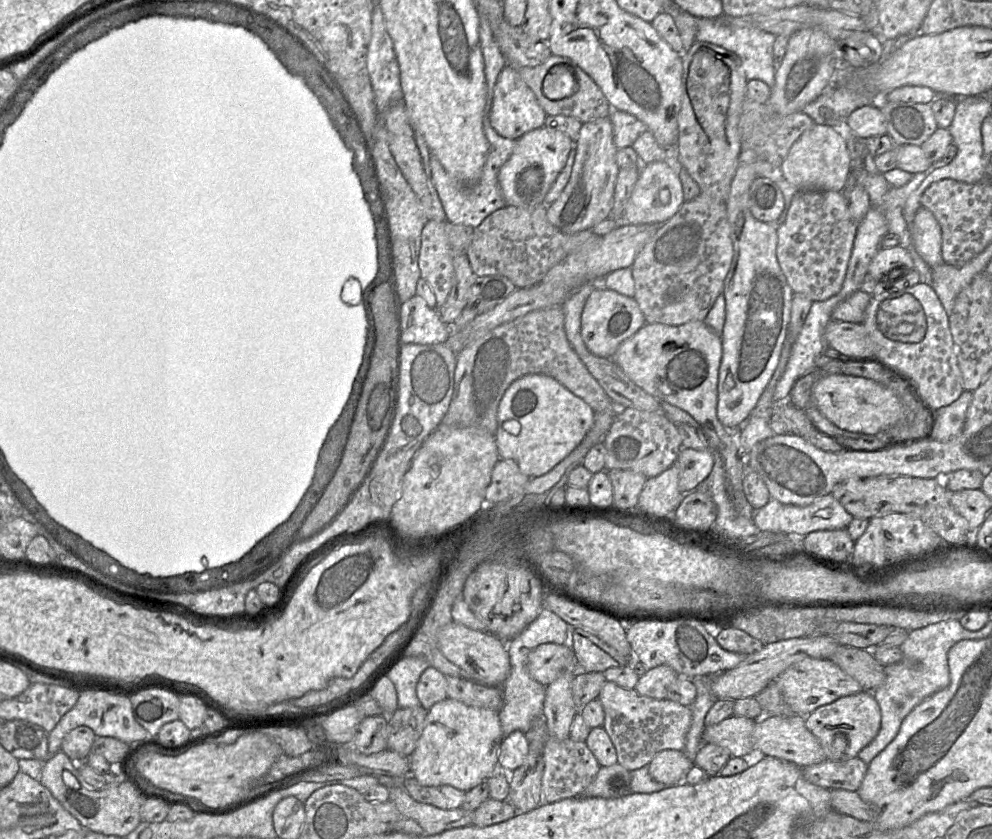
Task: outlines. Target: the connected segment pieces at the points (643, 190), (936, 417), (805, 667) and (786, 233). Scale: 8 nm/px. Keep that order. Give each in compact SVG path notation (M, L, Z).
M665 161L641 164L639 177L625 205L620 224L663 224L679 210L684 201L678 174Z
M964 390L952 404L931 410L924 439L946 442L959 436L964 428L972 396L971 391Z
M806 658L796 662L782 672L778 680L783 697L794 714L804 717L839 698L863 691L862 686L854 678L846 674L830 659Z
M797 190L792 197L785 221L778 227L777 260L794 293L801 293L812 302L823 301L841 288L851 257L859 223L851 216L846 198L840 191Z

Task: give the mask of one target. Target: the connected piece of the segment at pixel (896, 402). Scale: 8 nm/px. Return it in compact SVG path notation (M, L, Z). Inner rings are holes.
M841 374L823 376L812 386L811 400L827 420L849 432L876 435L907 419L907 408L891 390L862 377Z

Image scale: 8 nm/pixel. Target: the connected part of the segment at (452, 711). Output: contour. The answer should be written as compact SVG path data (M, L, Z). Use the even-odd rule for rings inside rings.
M446 698L428 710L422 735L409 756L410 776L424 786L449 785L467 792L498 771L498 752L503 739L499 711L468 706L460 701Z

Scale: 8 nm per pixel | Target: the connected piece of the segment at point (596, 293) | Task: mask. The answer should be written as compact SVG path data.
M598 284L587 297L581 312L580 332L590 353L611 358L618 346L646 323L633 297L622 295Z

